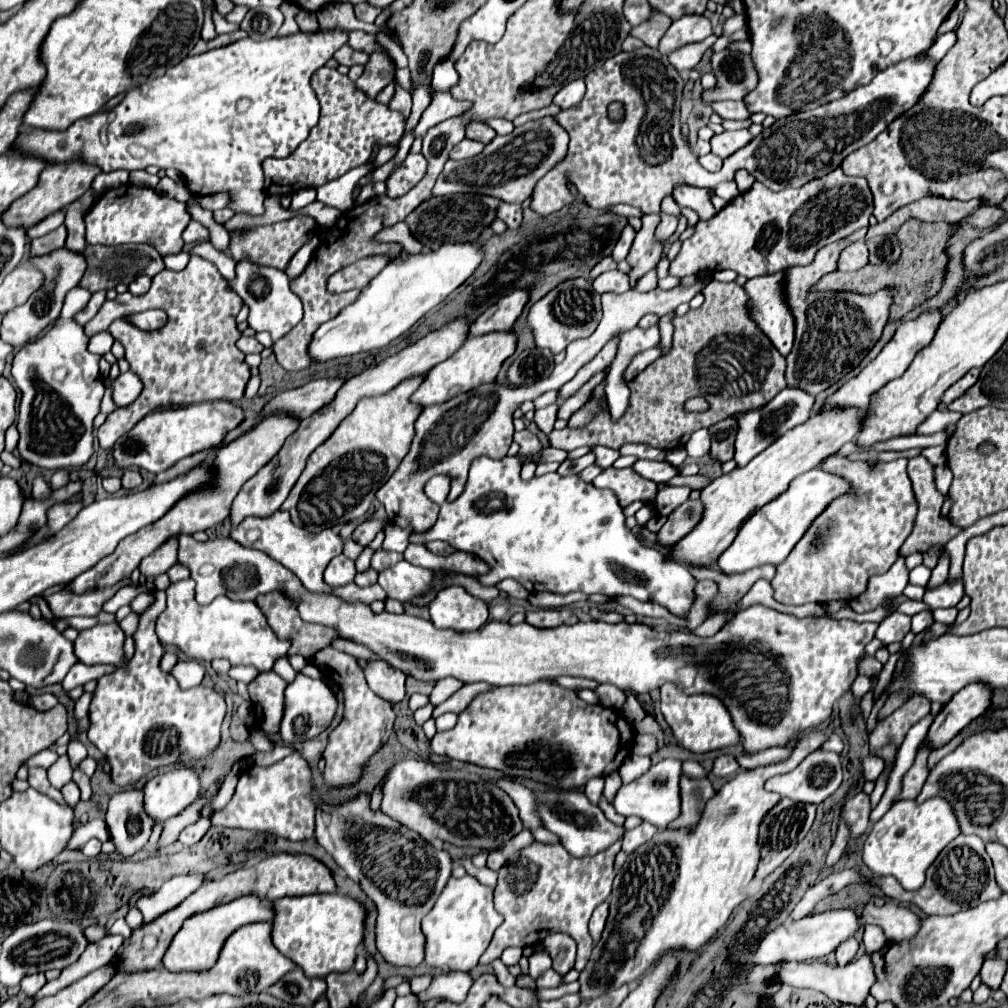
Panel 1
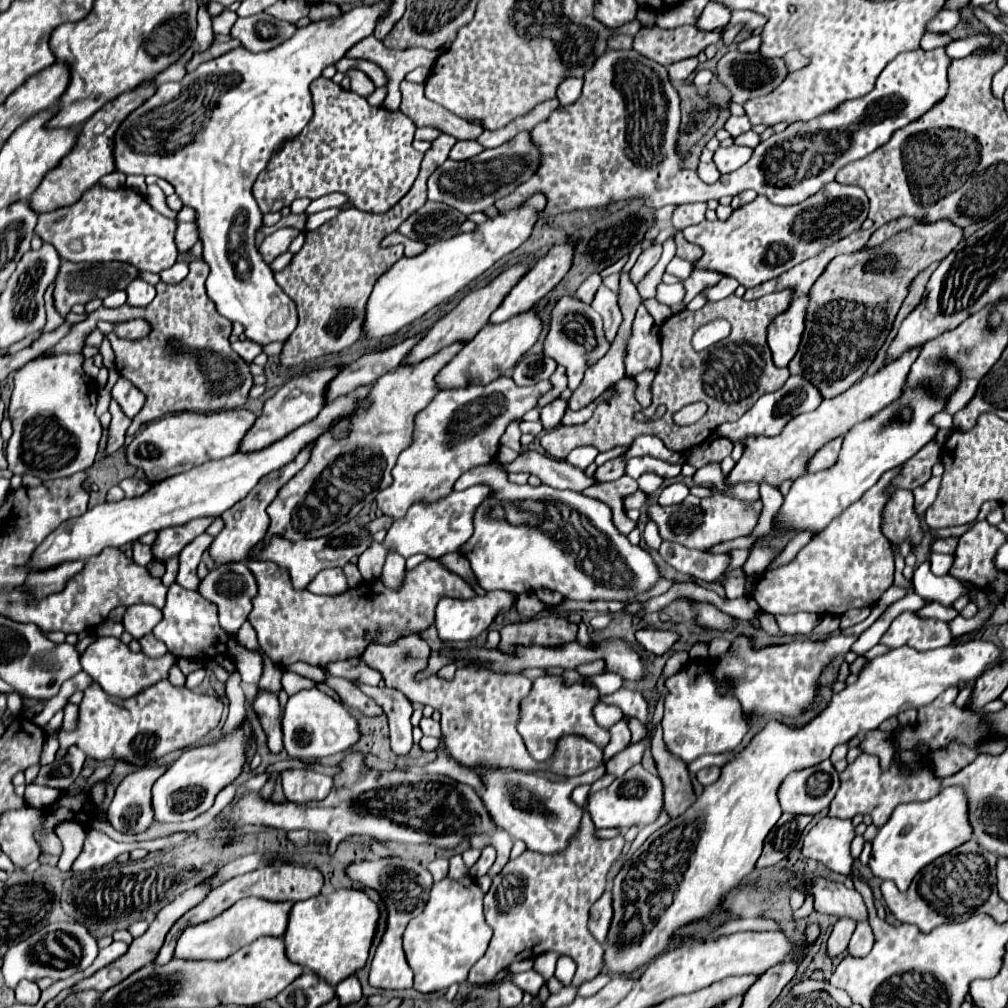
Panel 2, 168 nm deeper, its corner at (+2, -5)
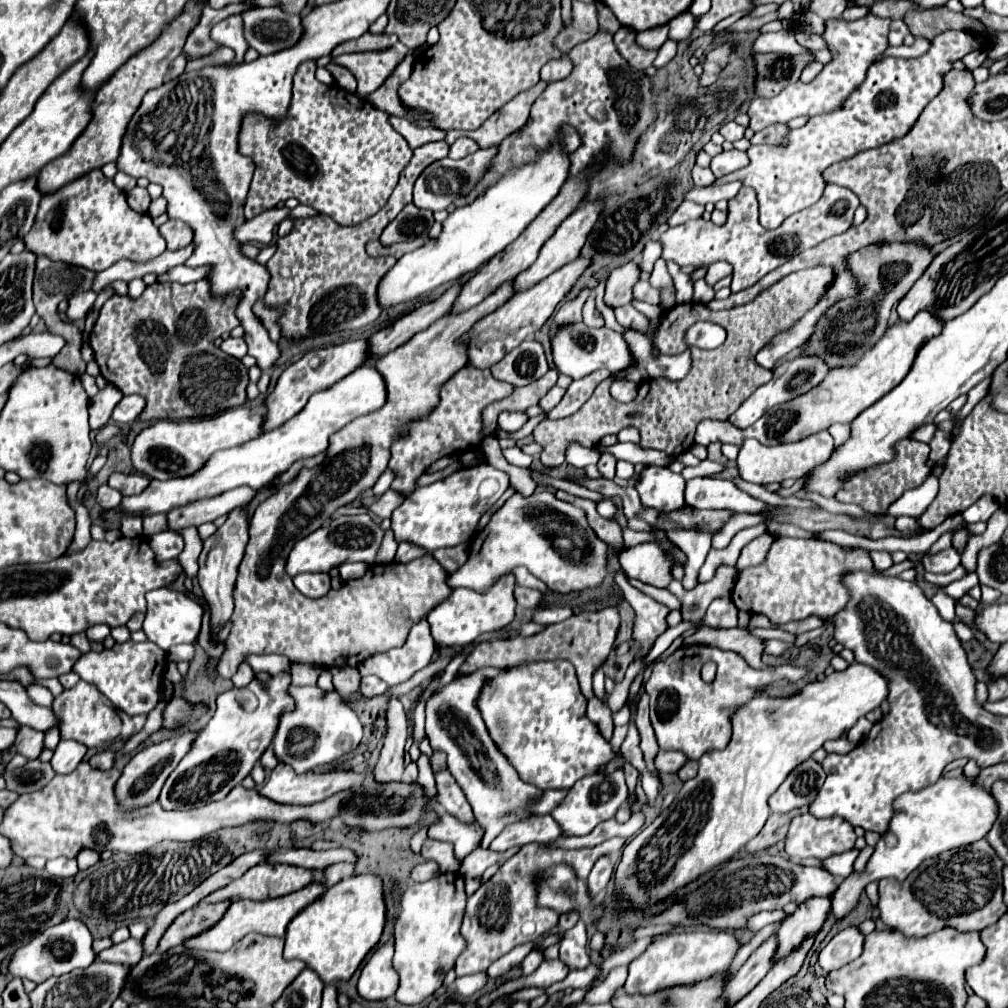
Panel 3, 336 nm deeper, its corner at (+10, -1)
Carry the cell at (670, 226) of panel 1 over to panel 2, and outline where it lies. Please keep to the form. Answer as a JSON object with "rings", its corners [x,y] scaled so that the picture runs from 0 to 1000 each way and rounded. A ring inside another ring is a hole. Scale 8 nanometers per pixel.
{"rings":[[[645,243],[645,245],[641,245],[639,249],[637,249],[637,253],[633,255],[633,259],[631,259],[631,263],[625,267],[625,275],[633,281],[633,279],[637,279],[637,275],[653,261],[653,257],[655,257],[655,253],[657,253],[657,243]]]}

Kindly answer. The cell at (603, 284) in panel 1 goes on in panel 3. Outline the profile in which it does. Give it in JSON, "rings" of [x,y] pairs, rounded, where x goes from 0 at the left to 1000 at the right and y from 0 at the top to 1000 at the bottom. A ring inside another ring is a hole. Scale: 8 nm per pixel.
{"rings":[[[583,295],[583,299],[579,301],[579,307],[577,307],[577,318],[579,318],[579,322],[583,322],[583,324],[597,324],[597,322],[599,322],[597,313],[591,309],[589,295]]]}

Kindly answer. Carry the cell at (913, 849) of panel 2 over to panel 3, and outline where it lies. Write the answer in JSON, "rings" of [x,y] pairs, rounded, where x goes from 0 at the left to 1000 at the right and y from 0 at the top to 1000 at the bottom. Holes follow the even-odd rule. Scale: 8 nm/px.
{"rings":[[[933,771],[933,775],[919,783],[913,783],[909,787],[897,787],[897,791],[893,791],[889,799],[893,799],[893,803],[889,803],[889,811],[885,813],[881,826],[875,828],[875,832],[871,834],[859,862],[851,868],[851,875],[842,875],[841,870],[827,886],[825,908],[829,908],[831,912],[839,910],[851,898],[861,876],[879,870],[897,874],[917,852],[929,850],[948,840],[962,838],[978,830],[990,809],[990,797],[986,789],[966,773]]]}

